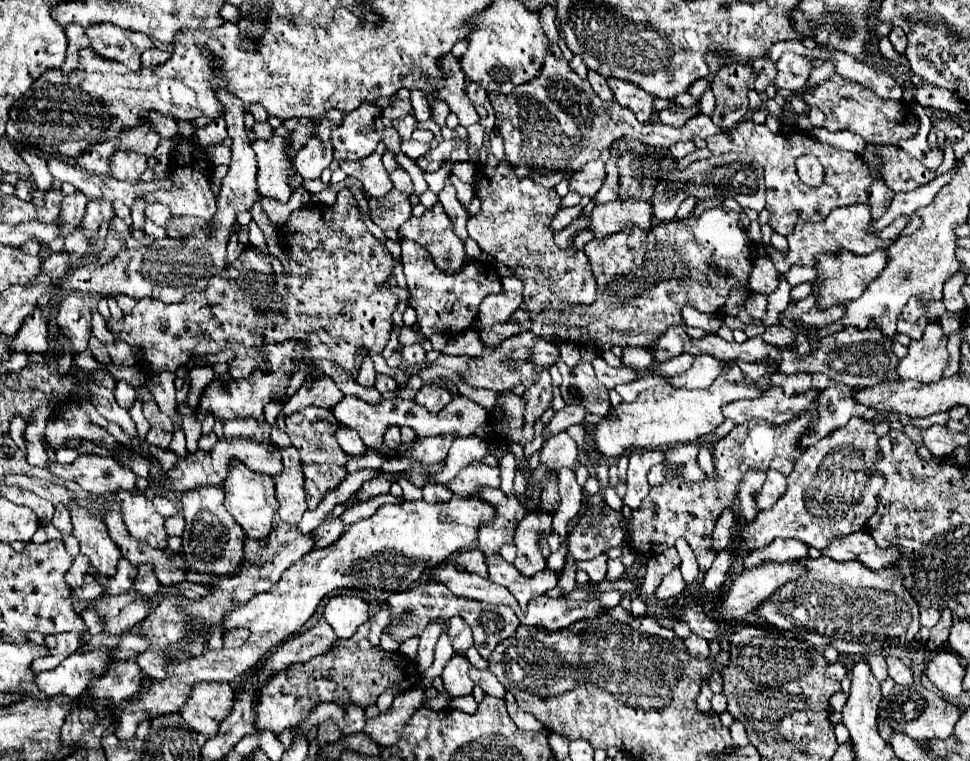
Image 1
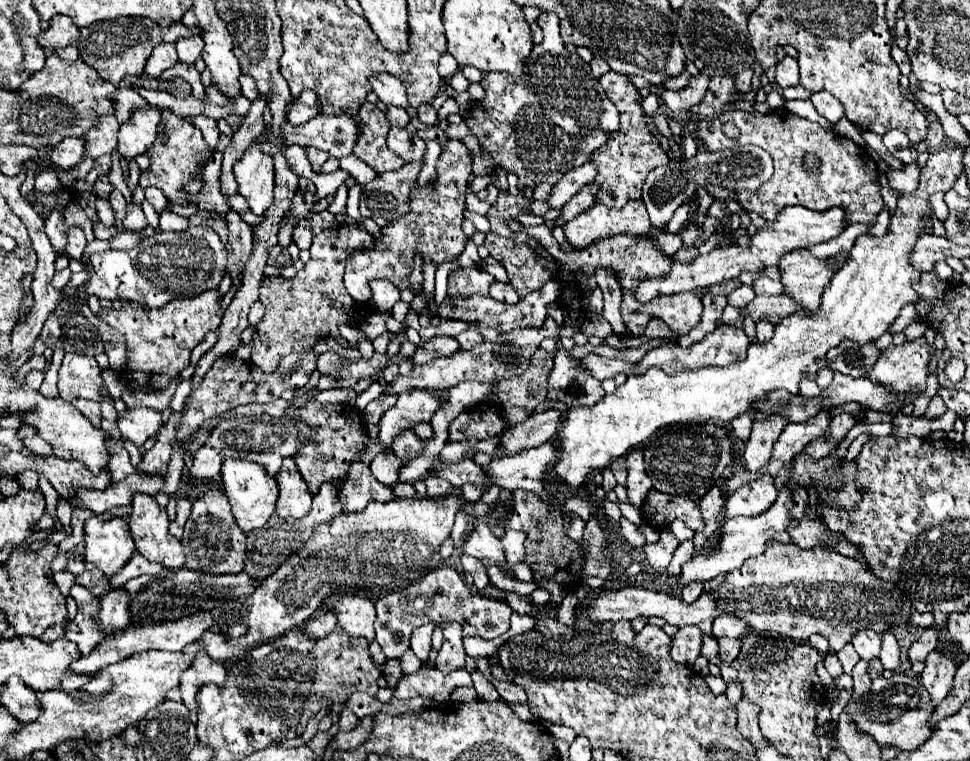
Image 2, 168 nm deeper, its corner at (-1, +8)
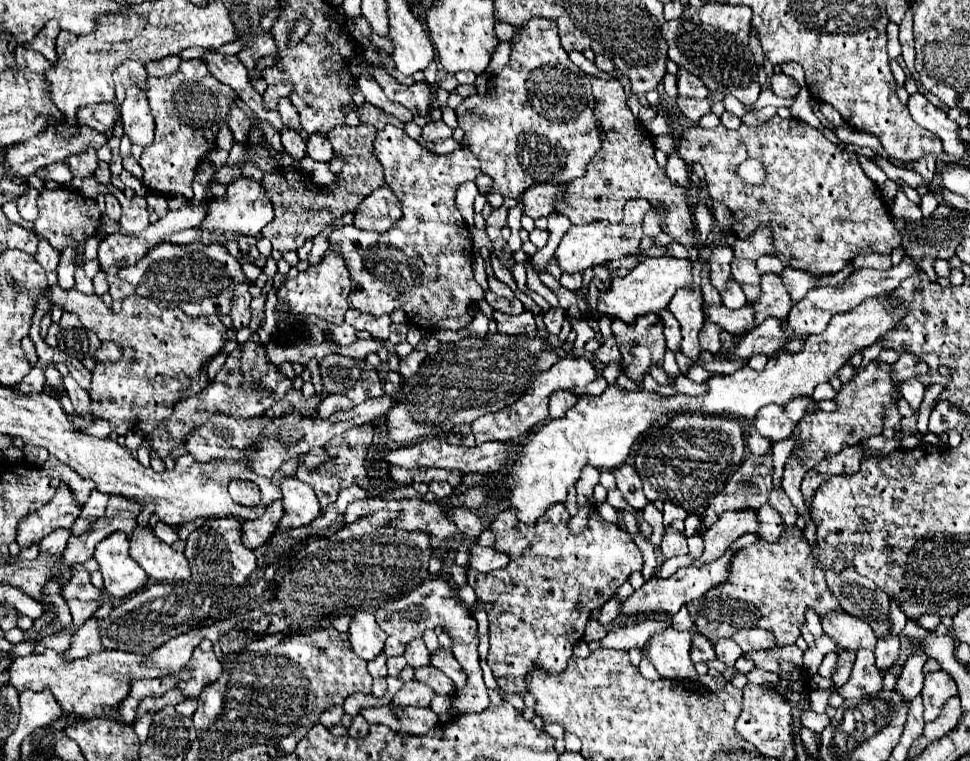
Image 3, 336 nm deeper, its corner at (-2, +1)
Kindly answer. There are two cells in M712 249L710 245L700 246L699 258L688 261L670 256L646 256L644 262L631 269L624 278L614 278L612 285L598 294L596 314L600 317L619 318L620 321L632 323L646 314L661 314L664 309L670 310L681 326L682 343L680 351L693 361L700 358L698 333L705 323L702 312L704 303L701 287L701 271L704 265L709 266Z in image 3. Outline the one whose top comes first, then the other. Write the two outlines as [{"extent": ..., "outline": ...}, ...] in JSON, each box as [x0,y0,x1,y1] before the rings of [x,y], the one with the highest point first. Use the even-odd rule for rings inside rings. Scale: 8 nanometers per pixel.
[{"extent":[596,245,712,323],"outline":[[[710,245],[700,246],[699,258],[688,261],[670,256],[646,256],[644,262],[631,269],[624,278],[614,278],[612,285],[598,294],[596,314],[600,317],[619,318],[620,321],[632,323],[646,314],[661,314],[673,300],[675,292],[681,288],[699,289],[701,271],[704,265],[709,266],[712,249]]]},{"extent":[667,288,705,361],"outline":[[[681,288],[675,292],[673,300],[667,306],[681,326],[683,340],[680,351],[693,361],[700,358],[700,352],[703,350],[698,339],[698,333],[705,323],[701,309],[703,303],[700,288]]]}]

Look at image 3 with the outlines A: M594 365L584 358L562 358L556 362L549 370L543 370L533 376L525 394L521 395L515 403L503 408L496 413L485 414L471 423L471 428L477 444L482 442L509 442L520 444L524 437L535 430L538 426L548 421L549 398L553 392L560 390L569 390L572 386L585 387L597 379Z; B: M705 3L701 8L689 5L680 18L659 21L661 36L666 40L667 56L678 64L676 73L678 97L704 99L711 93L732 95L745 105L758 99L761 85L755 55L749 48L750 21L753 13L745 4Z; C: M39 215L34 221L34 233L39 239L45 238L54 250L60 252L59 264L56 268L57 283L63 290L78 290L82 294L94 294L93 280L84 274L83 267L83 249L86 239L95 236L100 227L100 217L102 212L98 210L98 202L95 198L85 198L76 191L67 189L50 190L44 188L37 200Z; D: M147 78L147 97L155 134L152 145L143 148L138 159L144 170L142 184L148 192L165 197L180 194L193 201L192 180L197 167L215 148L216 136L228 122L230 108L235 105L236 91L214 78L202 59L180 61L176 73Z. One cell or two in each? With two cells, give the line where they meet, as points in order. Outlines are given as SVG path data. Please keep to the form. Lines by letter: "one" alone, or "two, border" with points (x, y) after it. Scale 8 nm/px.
A: one
B: two, border (678, 65), (682, 65), (693, 73), (711, 92)
C: two, border (60, 252), (68, 245), (75, 250), (74, 286)
D: one

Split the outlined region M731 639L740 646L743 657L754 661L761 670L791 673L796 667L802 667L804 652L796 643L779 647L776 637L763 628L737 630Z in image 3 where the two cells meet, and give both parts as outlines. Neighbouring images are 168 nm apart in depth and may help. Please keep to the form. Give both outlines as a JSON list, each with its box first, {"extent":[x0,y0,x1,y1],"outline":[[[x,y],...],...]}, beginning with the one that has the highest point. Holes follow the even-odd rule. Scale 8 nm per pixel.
[{"extent":[731,627,779,653],"outline":[[[753,627],[737,630],[731,639],[740,646],[743,653],[772,650],[779,647],[776,637],[763,628]]]},{"extent":[743,643,804,673],"outline":[[[796,643],[757,652],[743,653],[743,657],[754,661],[757,668],[775,673],[791,673],[796,667],[802,667],[804,652]]]}]

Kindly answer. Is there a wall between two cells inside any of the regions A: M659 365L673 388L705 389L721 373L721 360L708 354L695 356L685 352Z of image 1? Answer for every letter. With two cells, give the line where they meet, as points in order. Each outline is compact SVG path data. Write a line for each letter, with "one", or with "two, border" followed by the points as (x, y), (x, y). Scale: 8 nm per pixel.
A: two, border (695, 356), (691, 365), (686, 370), (666, 378)

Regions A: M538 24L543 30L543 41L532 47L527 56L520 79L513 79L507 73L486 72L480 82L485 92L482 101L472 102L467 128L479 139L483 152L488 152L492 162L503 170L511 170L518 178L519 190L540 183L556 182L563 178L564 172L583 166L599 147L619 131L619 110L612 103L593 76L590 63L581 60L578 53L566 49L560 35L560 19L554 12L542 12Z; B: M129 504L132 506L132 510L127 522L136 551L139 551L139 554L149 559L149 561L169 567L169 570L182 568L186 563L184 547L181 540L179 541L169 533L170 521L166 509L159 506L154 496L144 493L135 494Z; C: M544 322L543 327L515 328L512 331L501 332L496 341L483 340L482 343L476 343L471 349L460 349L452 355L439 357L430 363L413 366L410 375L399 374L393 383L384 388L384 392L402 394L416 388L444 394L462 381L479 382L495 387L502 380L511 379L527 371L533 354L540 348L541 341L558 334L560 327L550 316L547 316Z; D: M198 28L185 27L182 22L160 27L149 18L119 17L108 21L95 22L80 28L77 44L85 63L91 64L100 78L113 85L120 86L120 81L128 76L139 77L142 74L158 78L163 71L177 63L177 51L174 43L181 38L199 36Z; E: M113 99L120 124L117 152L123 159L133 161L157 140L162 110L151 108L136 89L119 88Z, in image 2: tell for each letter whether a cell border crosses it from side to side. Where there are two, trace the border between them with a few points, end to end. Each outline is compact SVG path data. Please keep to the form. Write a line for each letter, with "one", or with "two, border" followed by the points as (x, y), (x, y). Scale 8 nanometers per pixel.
A: one
B: one
C: one
D: two, border (173, 44), (171, 42), (158, 44), (152, 50), (144, 65), (144, 73)
E: two, border (150, 108), (137, 107), (129, 118), (120, 124)

